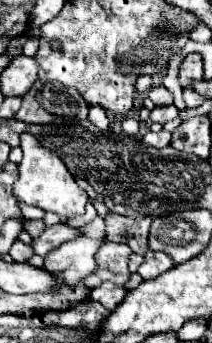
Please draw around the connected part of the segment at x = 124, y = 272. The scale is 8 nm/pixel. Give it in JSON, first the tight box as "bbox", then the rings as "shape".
{"bbox":[82,242,132,288],"shape":[[[104,242],[96,252],[96,270],[88,278],[82,278],[82,282],[88,288],[96,288],[106,280],[114,284],[126,284],[130,278],[130,272],[128,272],[130,252],[132,250],[126,244]]]}

